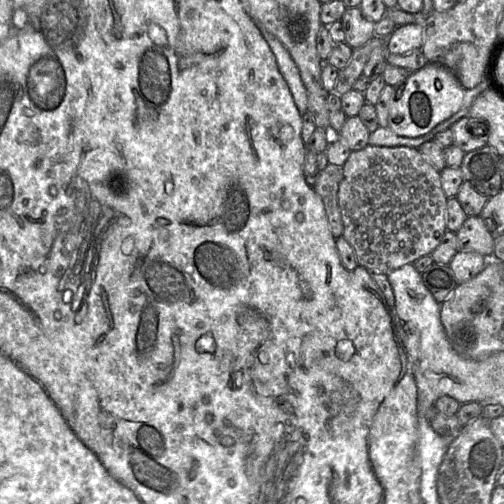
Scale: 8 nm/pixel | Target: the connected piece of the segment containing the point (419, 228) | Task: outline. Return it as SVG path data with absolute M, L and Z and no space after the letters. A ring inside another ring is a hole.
M367 145L352 151L343 164L343 179L338 189L338 202L343 221L342 237L350 244L358 265L370 273L388 275L422 256L430 255L439 245L446 228L447 197L438 172L414 147Z

